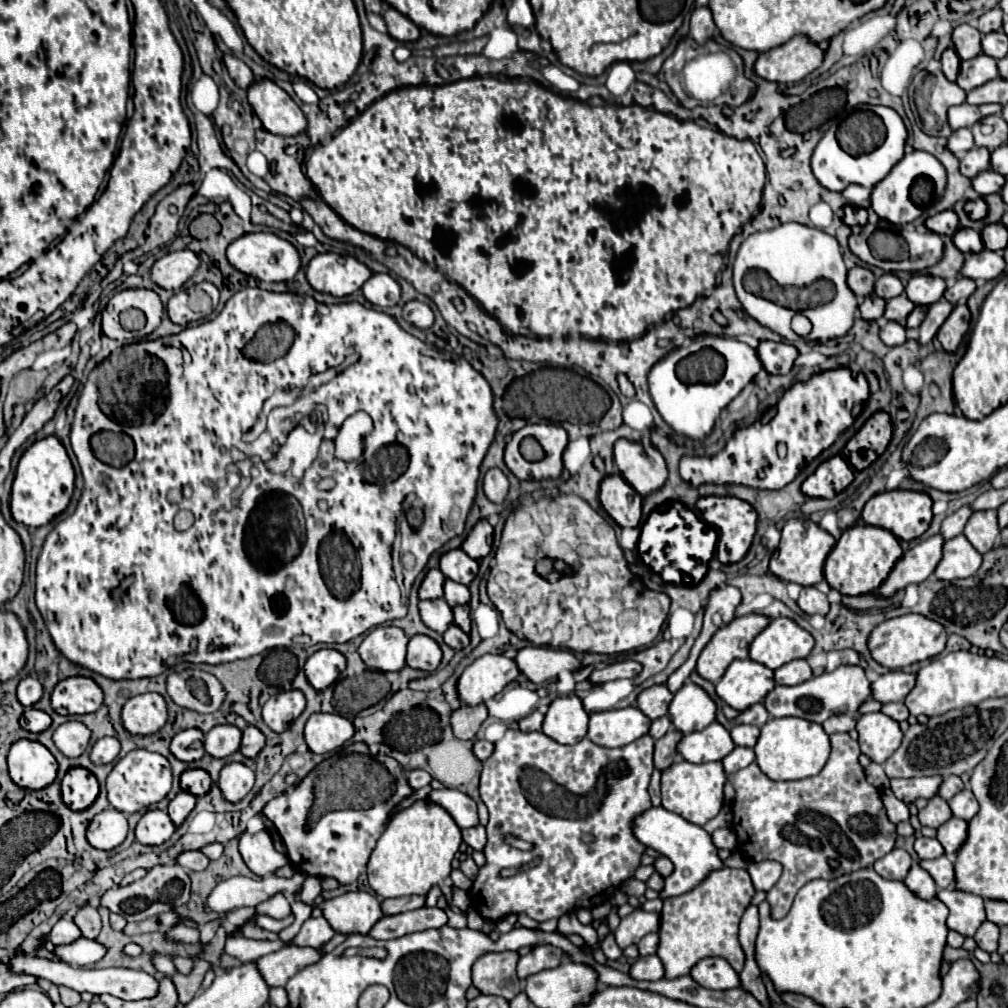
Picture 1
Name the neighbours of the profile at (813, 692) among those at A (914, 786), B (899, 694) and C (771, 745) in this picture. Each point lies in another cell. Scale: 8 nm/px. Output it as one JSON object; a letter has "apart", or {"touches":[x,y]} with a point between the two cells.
{"A":"apart","B":{"touches":[872,688]},"C":{"touches":[799,717]}}

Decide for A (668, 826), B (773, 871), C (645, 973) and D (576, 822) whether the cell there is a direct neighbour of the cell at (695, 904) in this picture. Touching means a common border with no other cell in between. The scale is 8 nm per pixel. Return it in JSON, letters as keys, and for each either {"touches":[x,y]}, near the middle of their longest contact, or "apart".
{"A":{"touches":[695,886]},"B":{"touches":[751,880]},"C":{"touches":[661,963]},"D":"apart"}

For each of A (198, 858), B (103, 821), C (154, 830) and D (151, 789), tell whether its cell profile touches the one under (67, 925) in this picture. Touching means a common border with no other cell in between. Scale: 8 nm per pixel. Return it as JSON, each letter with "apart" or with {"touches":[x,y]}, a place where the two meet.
{"A":"apart","B":"apart","C":"apart","D":"apart"}

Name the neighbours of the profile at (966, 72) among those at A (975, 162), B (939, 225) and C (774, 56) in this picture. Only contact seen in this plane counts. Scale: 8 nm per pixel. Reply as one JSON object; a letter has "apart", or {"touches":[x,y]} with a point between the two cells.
{"A":"apart","B":"apart","C":"apart"}

